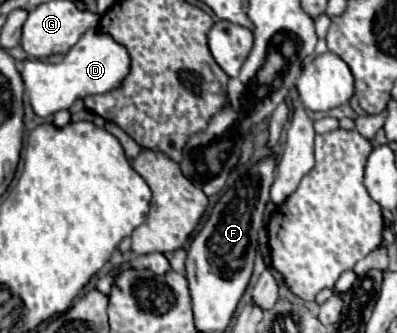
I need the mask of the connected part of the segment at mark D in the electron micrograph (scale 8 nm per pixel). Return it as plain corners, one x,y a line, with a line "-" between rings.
92,28
74,44
74,48
64,56
60,64
48,64
42,60
26,60
22,64
22,78
26,94
34,112
42,118
52,116
60,110
68,110
78,98
92,94
106,94
122,86
130,72
130,54
126,46
116,42
110,34
100,28

